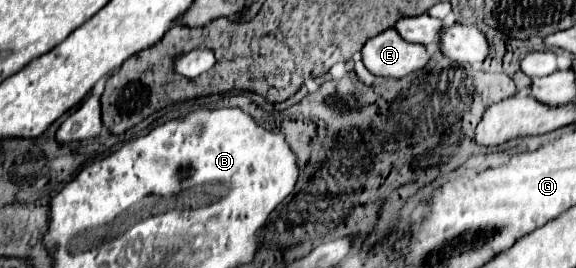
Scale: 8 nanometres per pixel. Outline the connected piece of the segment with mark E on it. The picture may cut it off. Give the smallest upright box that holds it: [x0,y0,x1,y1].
[361,29,429,79]

